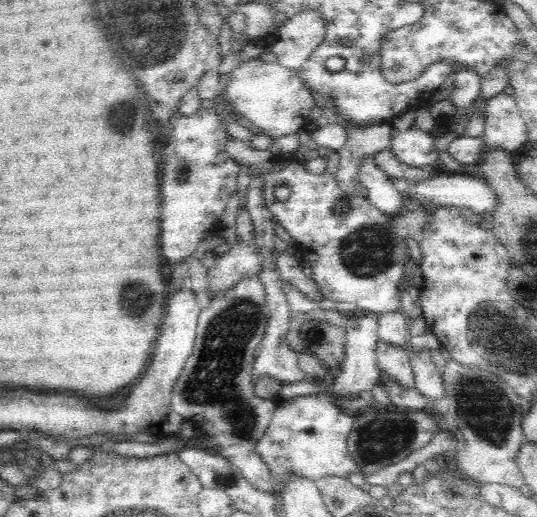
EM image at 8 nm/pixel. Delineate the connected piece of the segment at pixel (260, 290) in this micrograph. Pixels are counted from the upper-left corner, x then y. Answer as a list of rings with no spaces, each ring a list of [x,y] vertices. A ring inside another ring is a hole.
[[[259,276],[242,278],[223,294],[218,294],[209,301],[202,300],[197,317],[197,328],[192,355],[188,356],[184,369],[178,376],[171,393],[173,413],[191,420],[199,436],[214,438],[220,447],[220,455],[230,462],[232,467],[242,471],[248,484],[279,497],[281,486],[272,478],[270,468],[256,452],[256,442],[264,435],[270,423],[274,402],[256,397],[252,379],[252,364],[264,339],[267,329],[268,304],[265,300],[264,284]]]

